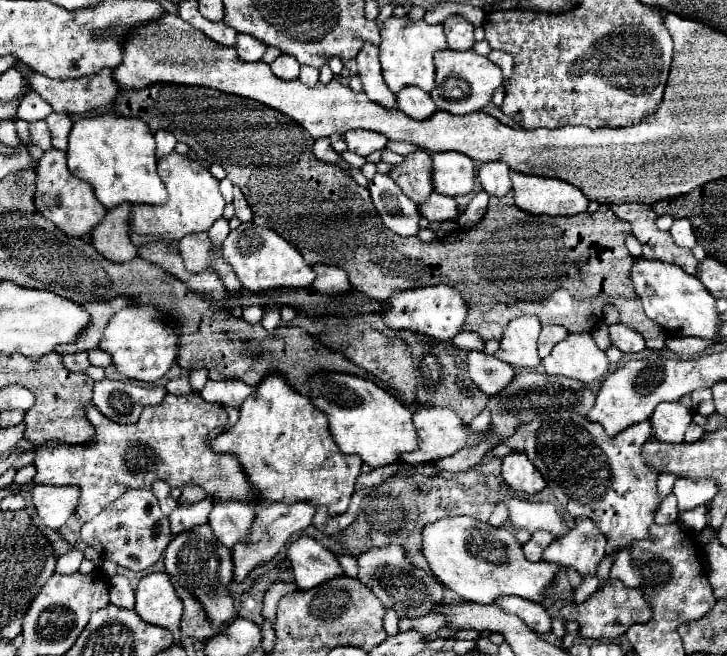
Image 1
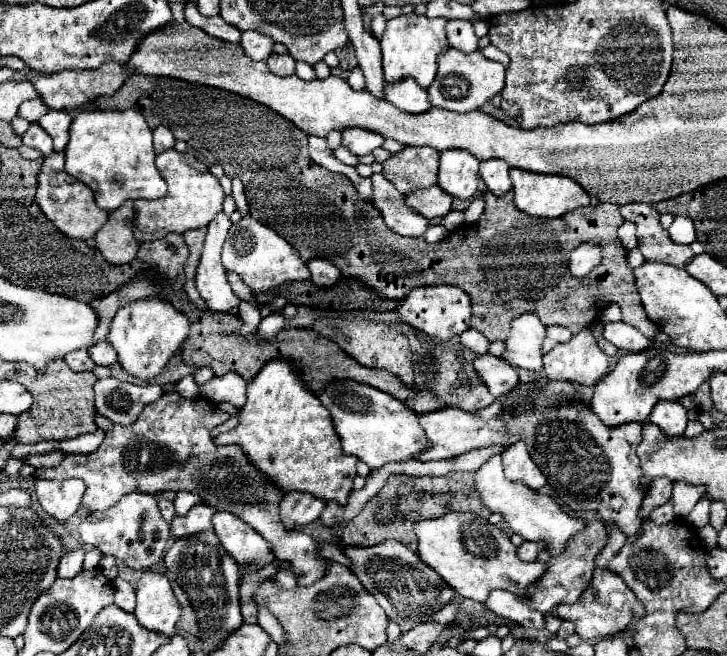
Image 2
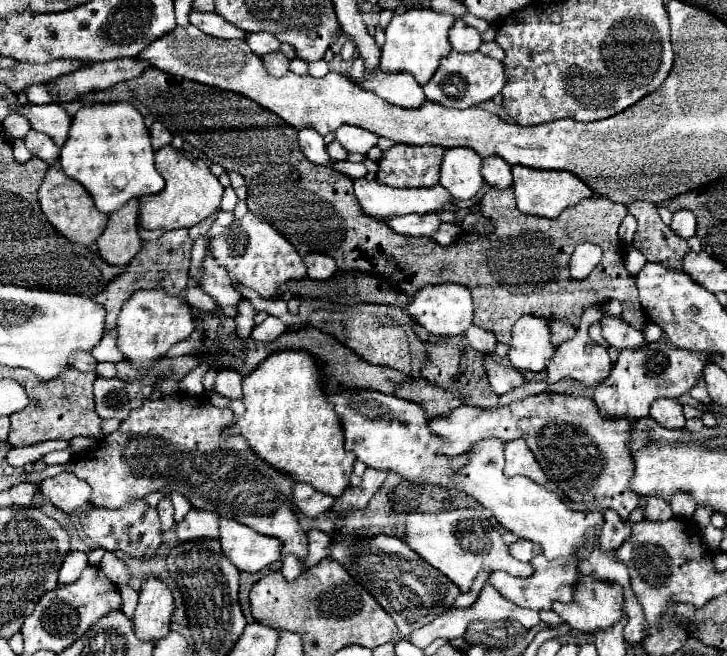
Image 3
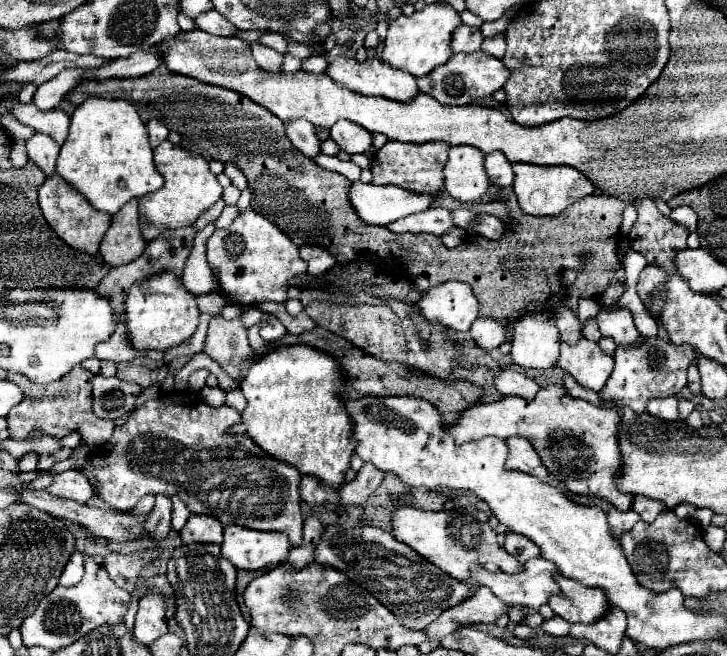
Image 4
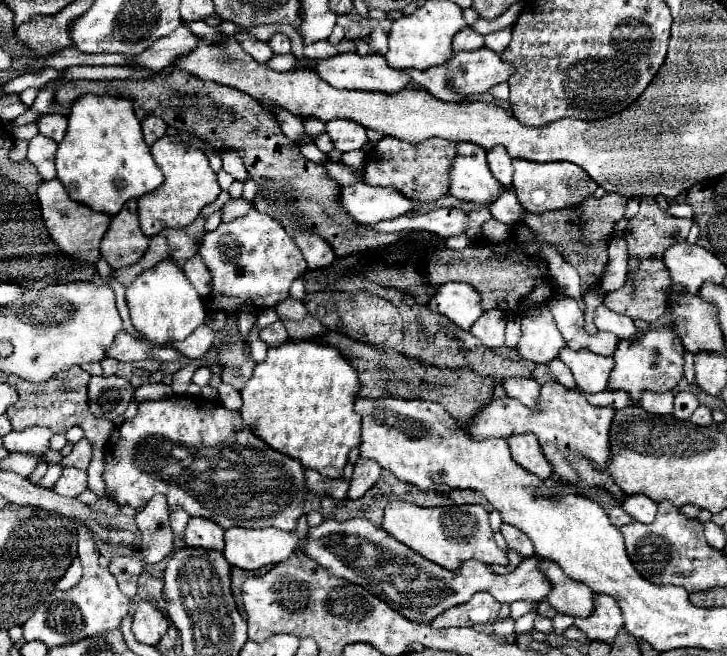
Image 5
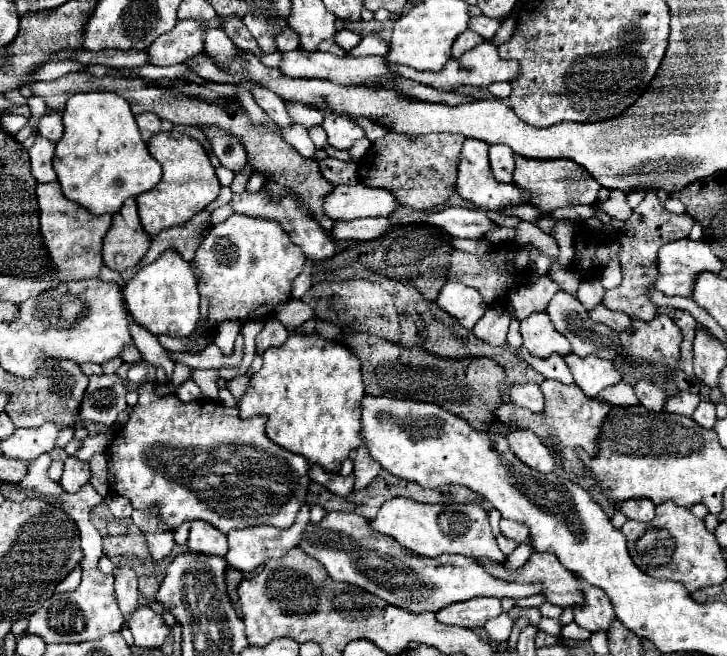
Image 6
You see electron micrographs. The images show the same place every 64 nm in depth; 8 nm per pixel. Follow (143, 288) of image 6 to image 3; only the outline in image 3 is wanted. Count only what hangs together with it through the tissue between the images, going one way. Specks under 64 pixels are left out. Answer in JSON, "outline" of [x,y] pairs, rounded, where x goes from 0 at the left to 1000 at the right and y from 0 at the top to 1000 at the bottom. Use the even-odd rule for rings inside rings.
{"outline":[[[223,439],[193,442],[187,445],[165,473],[160,491],[160,518],[171,546],[187,564],[212,561],[215,549],[226,546],[226,540],[248,518],[256,518],[267,506],[267,482],[264,466],[253,454],[242,454],[228,448]]]}

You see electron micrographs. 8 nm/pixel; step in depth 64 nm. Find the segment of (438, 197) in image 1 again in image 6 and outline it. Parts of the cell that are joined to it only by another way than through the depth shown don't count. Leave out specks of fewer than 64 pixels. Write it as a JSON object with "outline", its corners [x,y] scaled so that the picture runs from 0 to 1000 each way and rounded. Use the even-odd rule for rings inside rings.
{"outline":[[[498,280],[462,284],[446,308],[446,320],[457,335],[490,335],[490,332],[534,332],[550,317],[536,290],[506,287]]]}

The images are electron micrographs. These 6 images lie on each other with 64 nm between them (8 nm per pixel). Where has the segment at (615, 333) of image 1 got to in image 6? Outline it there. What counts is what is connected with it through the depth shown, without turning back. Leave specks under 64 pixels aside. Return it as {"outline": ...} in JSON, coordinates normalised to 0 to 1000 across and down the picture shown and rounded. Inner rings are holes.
{"outline":[[[823,463],[823,466],[812,476],[812,485],[814,485],[817,491],[823,491],[823,494],[836,497],[836,500],[845,503],[845,506],[861,506],[861,503],[867,503],[867,497],[869,497],[869,485],[867,485],[867,482],[861,482],[861,479],[856,479],[856,476],[834,473],[831,463]]]}

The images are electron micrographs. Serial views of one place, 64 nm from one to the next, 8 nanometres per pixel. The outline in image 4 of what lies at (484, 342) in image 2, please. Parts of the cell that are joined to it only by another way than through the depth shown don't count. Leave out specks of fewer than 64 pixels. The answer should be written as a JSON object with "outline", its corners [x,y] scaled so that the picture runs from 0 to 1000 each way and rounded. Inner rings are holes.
{"outline":[[[657,485],[646,500],[646,512],[652,524],[657,524],[660,530],[677,534],[693,521],[693,500],[688,491],[677,485]]]}

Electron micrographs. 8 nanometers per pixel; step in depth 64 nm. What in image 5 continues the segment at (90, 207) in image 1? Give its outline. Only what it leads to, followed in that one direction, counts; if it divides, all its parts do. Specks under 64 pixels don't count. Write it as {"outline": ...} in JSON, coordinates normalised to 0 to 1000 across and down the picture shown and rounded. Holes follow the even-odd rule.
{"outline":[[[80,271],[63,274],[52,284],[52,305],[55,305],[61,345],[63,345],[66,357],[72,360],[72,366],[80,369],[80,375],[91,387],[102,387],[105,393],[113,393],[118,399],[132,399],[129,387],[138,390],[138,369],[151,345],[151,329],[146,329],[140,323],[129,323],[127,317],[99,305],[91,296],[91,290]],[[121,387],[127,387],[127,390],[121,390]]]}

